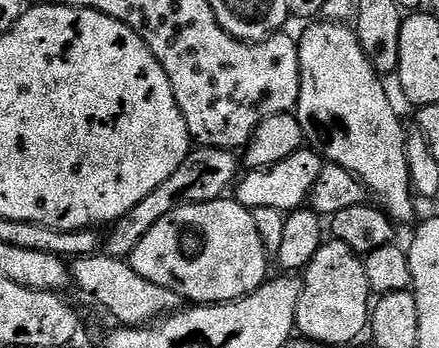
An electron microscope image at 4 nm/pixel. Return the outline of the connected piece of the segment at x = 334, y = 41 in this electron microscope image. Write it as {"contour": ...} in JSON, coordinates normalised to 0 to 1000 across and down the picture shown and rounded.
{"contour":[[[718,57],[679,112],[681,181],[686,184],[686,253],[681,256],[681,302],[677,336],[690,394],[752,474],[786,483],[809,503],[847,560],[854,557],[861,589],[882,606],[891,635],[902,644],[948,635],[941,526],[932,506],[927,468],[927,388],[918,374],[918,351],[872,250],[875,227],[856,213],[854,198],[831,172],[831,149],[822,149],[822,126],[813,115],[806,83],[777,63]]]}

